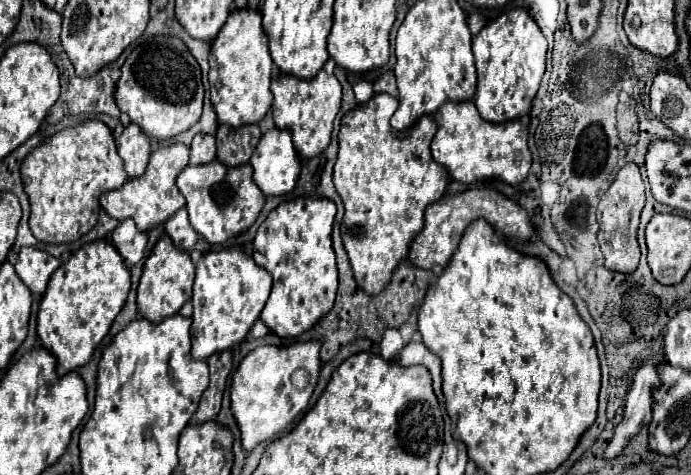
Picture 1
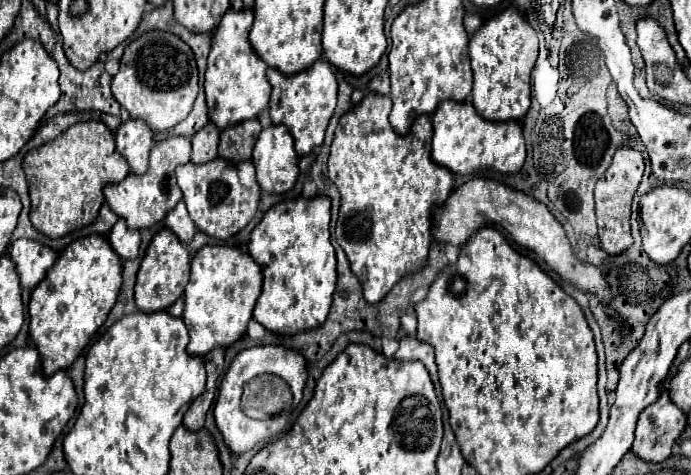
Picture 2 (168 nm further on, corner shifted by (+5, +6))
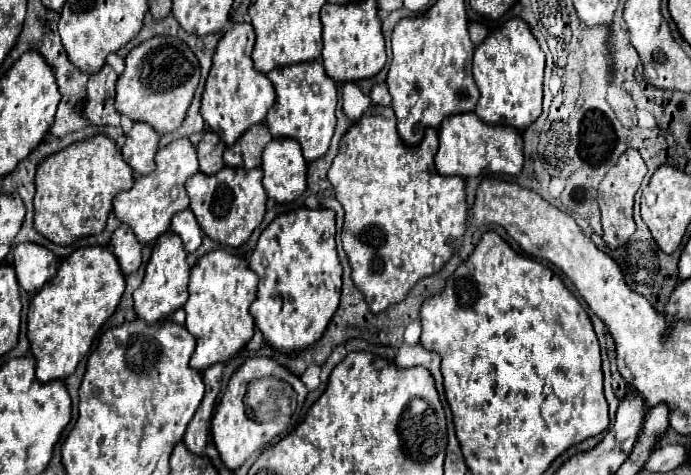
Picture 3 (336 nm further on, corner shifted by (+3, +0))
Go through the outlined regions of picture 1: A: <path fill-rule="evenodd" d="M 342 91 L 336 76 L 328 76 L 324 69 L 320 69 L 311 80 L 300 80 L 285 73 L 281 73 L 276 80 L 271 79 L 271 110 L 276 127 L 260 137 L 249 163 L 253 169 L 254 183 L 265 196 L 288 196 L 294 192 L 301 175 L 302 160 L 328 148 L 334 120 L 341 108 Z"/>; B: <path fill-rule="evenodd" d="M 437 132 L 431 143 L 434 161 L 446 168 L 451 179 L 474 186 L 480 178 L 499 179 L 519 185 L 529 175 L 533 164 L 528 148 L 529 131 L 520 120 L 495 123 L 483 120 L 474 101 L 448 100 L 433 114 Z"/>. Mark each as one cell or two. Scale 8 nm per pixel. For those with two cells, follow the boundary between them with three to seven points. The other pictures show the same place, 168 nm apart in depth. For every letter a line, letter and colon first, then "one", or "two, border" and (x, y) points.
A: two, border (276, 127), (284, 129), (290, 134), (293, 147), (302, 159)
B: one

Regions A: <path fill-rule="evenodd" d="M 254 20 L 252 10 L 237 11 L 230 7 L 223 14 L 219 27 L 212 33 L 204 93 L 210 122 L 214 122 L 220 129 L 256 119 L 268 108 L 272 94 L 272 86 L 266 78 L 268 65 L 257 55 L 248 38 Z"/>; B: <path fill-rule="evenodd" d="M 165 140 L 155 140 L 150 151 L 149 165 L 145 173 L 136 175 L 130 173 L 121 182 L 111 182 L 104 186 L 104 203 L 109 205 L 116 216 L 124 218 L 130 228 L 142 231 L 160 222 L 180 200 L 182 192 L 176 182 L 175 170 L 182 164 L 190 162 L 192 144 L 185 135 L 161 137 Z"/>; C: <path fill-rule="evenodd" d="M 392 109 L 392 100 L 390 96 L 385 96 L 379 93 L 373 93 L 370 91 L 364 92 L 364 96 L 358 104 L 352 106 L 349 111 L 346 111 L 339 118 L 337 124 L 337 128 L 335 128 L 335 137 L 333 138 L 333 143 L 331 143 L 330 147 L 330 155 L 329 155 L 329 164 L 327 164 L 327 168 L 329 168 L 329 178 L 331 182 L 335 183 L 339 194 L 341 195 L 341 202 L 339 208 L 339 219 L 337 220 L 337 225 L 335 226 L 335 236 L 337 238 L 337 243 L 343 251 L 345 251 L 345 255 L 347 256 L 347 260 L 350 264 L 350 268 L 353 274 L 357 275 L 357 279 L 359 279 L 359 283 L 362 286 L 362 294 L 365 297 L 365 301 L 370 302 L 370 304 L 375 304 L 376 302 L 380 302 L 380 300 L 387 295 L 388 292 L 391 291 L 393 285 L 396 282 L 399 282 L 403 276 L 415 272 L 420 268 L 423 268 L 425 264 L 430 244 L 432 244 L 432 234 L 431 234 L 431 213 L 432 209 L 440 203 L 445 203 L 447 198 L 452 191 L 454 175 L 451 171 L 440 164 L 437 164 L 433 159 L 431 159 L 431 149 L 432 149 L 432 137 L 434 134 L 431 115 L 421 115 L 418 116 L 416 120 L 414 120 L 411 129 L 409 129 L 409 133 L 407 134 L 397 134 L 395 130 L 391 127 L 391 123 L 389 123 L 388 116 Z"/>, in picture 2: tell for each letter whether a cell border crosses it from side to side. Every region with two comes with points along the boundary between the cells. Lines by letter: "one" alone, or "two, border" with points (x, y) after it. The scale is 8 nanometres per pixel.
A: one
B: one
C: one

